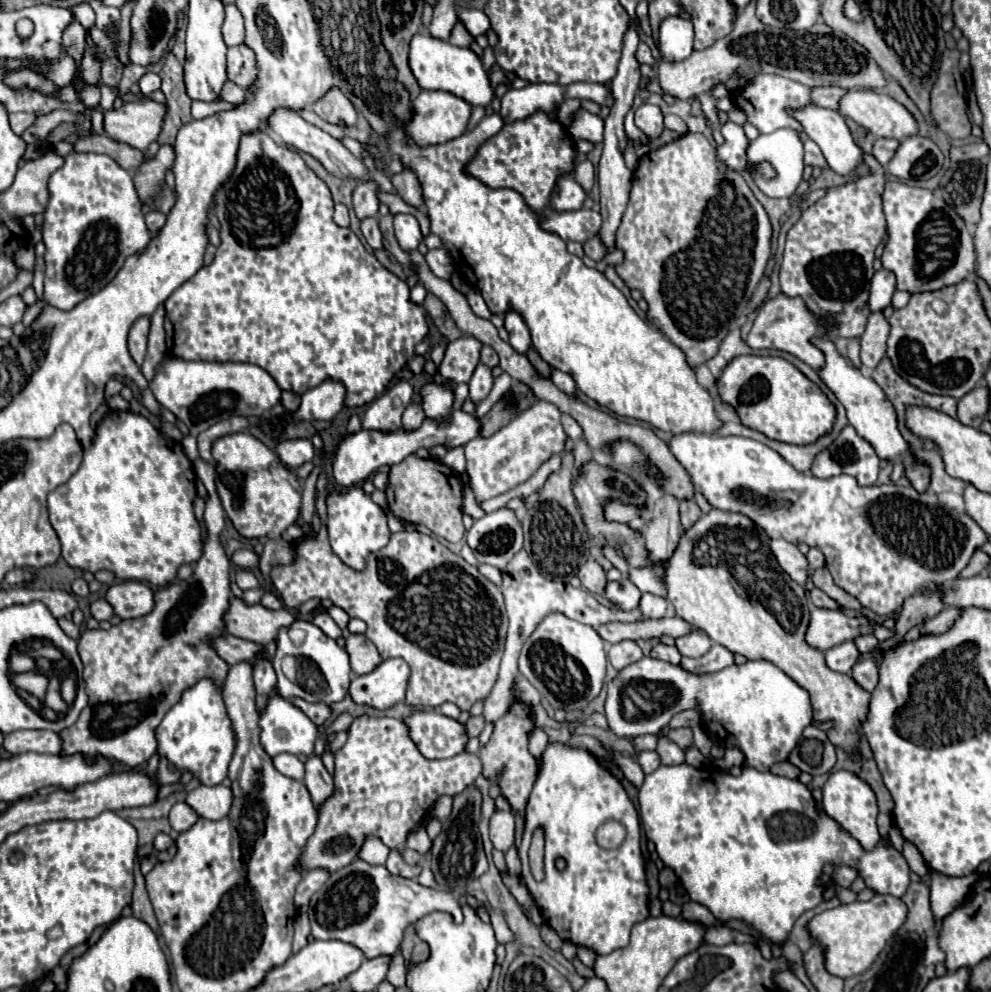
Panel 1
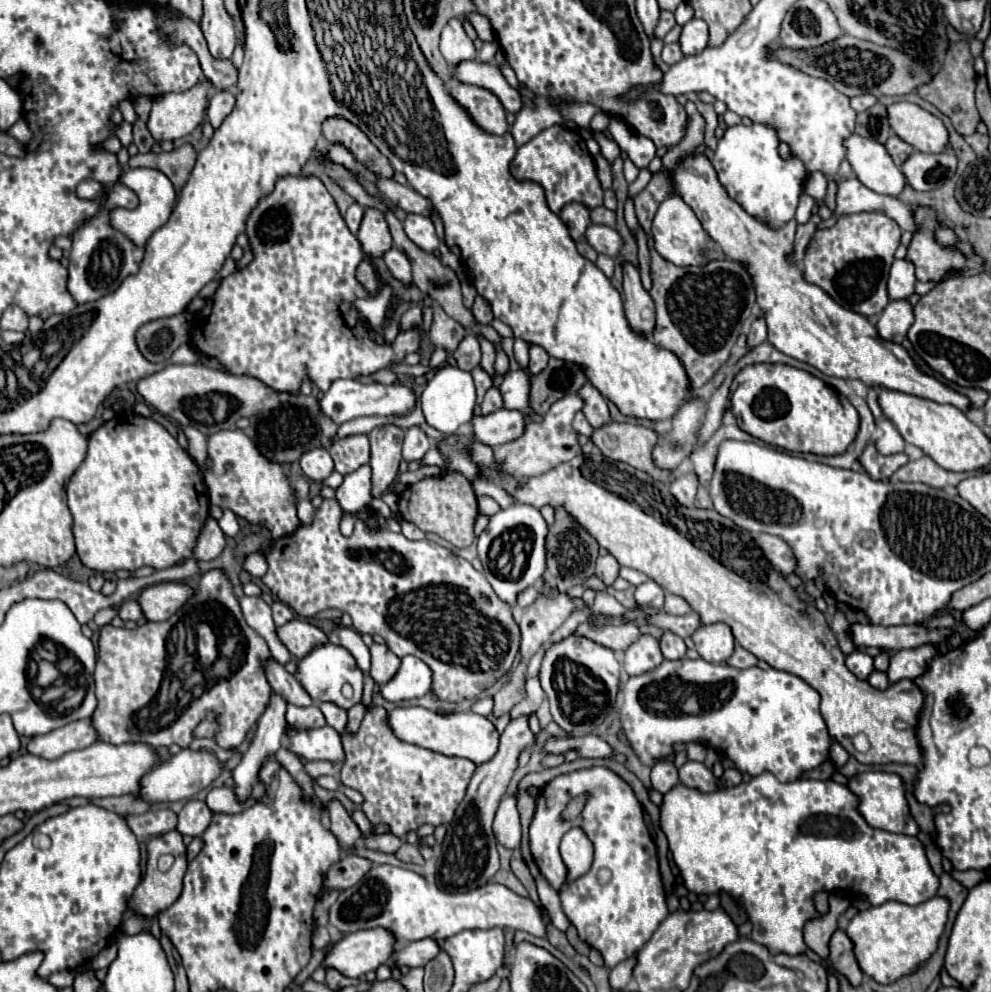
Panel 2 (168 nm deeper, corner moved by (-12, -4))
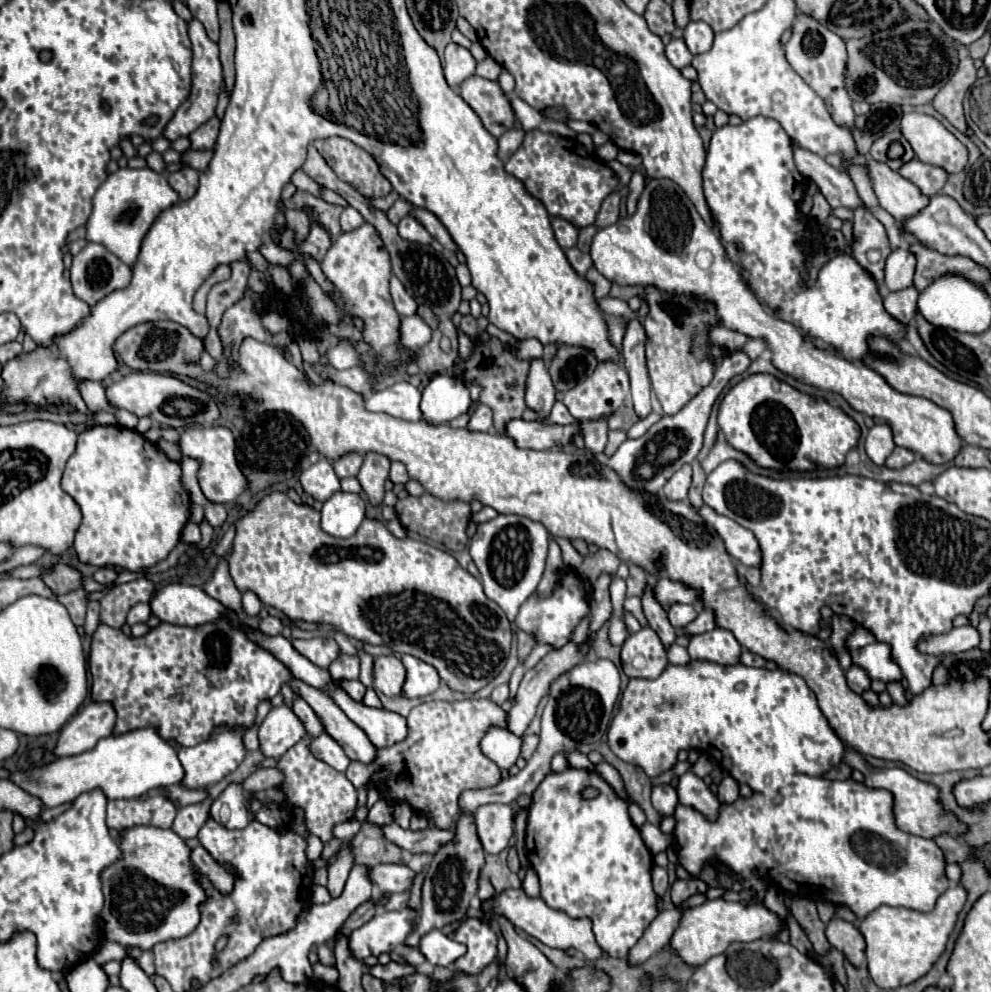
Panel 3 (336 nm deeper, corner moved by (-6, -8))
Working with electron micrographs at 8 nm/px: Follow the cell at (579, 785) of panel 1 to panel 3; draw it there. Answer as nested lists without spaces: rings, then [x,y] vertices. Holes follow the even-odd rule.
[[[568,767],[562,773],[548,773],[544,777],[532,793],[532,803],[528,807],[526,853],[540,877],[542,899],[546,905],[554,905],[554,909],[562,909],[570,917],[590,917],[598,947],[614,959],[624,959],[648,925],[658,917],[656,893],[650,879],[650,851],[628,815],[628,803],[618,797],[596,771]],[[594,781],[598,781],[600,795],[596,799],[582,799],[582,787],[594,785]]]

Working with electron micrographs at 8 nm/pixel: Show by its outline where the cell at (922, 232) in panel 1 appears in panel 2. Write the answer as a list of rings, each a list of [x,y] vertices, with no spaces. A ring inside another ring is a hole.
[[[916,207],[916,217],[924,221],[924,229],[920,233],[914,233],[914,239],[908,247],[906,259],[916,265],[916,277],[920,281],[942,281],[952,271],[960,271],[966,267],[964,257],[960,253],[948,253],[948,249],[940,249],[932,237],[928,237],[928,225],[932,221],[942,221],[934,211],[928,211],[924,207]]]

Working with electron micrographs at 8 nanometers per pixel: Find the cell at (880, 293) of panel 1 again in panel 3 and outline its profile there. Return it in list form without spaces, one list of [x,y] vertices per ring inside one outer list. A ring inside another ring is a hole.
[[[906,247],[892,251],[890,257],[886,259],[886,277],[884,277],[886,287],[890,291],[900,291],[910,287],[914,269],[916,269],[914,253],[910,253]]]

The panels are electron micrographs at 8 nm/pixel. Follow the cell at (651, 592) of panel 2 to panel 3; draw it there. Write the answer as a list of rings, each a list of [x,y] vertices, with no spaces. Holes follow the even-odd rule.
[[[656,579],[654,597],[658,597],[658,603],[664,609],[674,603],[698,603],[698,593],[694,589],[688,589],[682,583],[674,583],[670,579]]]

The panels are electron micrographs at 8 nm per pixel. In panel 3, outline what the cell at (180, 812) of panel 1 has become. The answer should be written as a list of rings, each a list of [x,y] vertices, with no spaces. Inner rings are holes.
[[[210,799],[200,801],[196,805],[186,805],[178,809],[178,815],[172,823],[172,831],[178,833],[182,839],[194,839],[200,827],[210,819]]]

